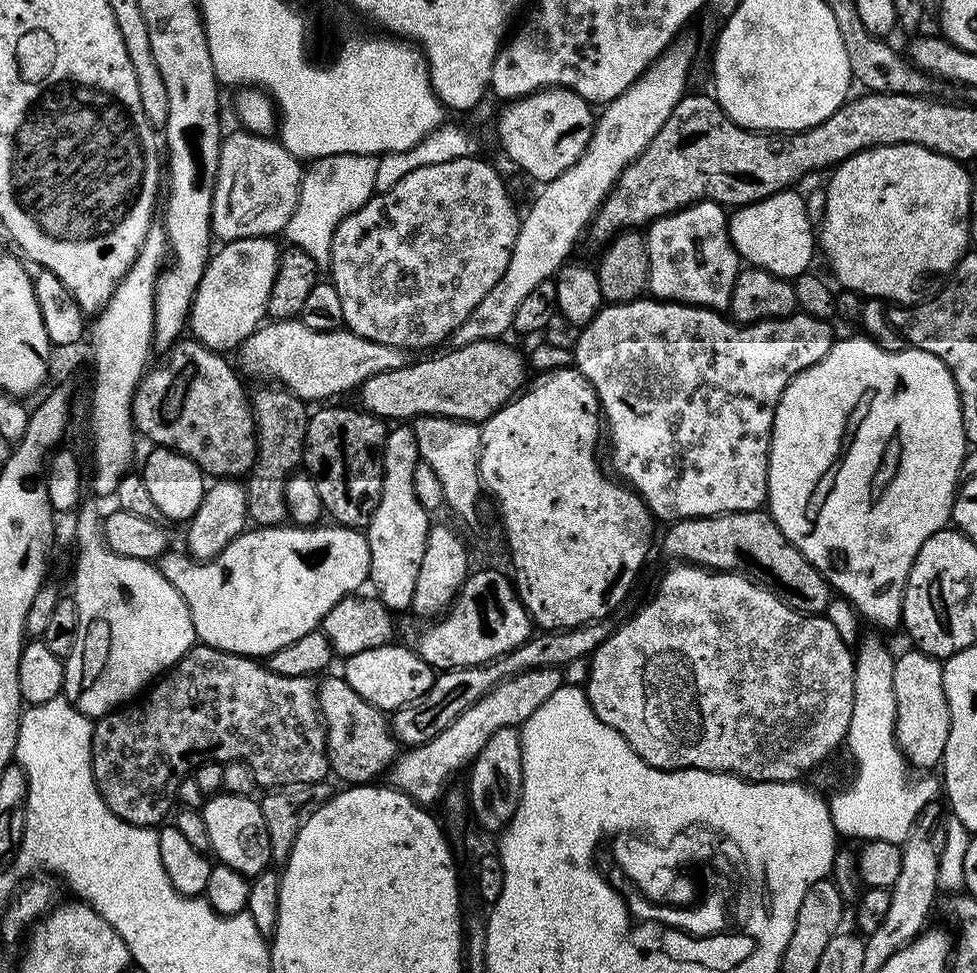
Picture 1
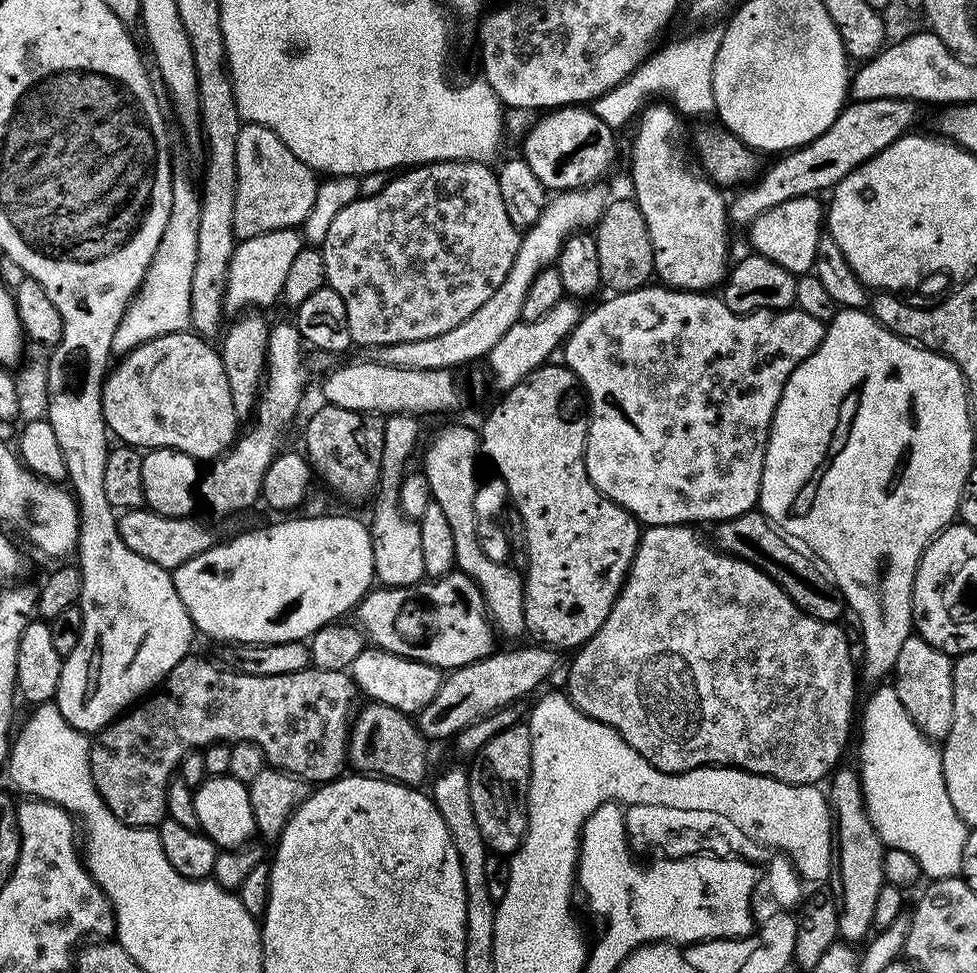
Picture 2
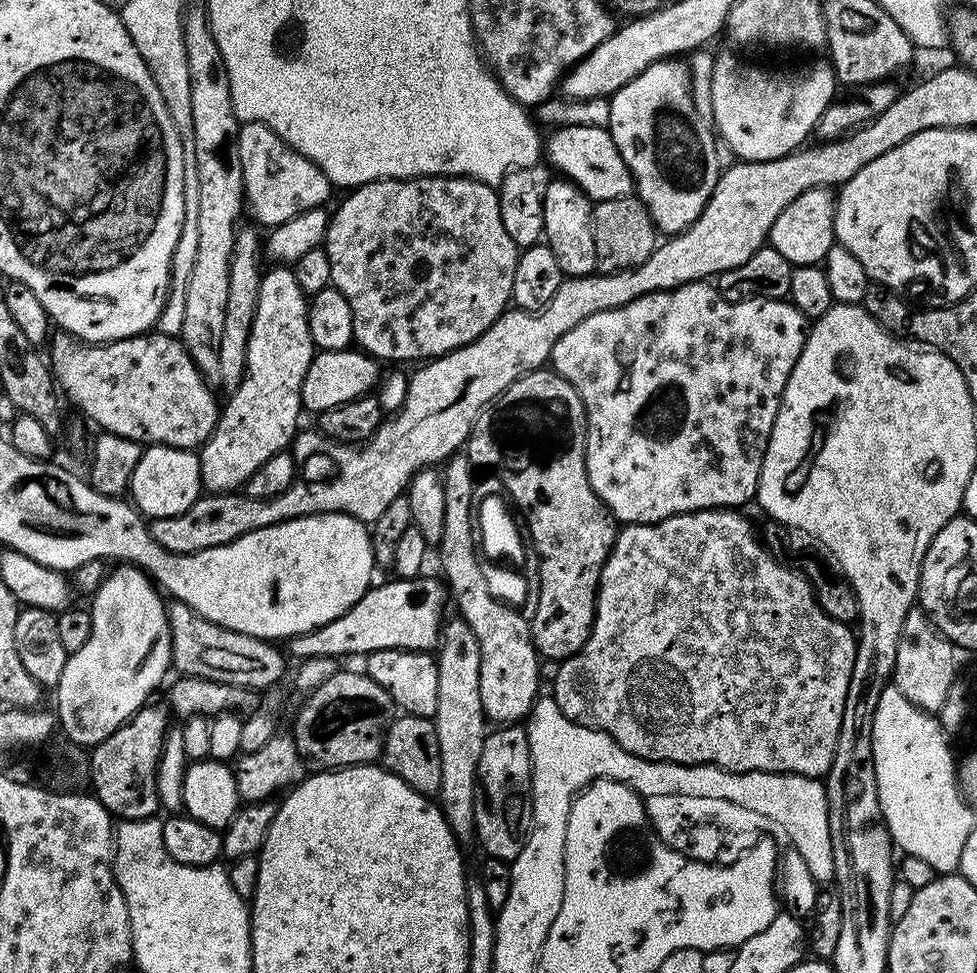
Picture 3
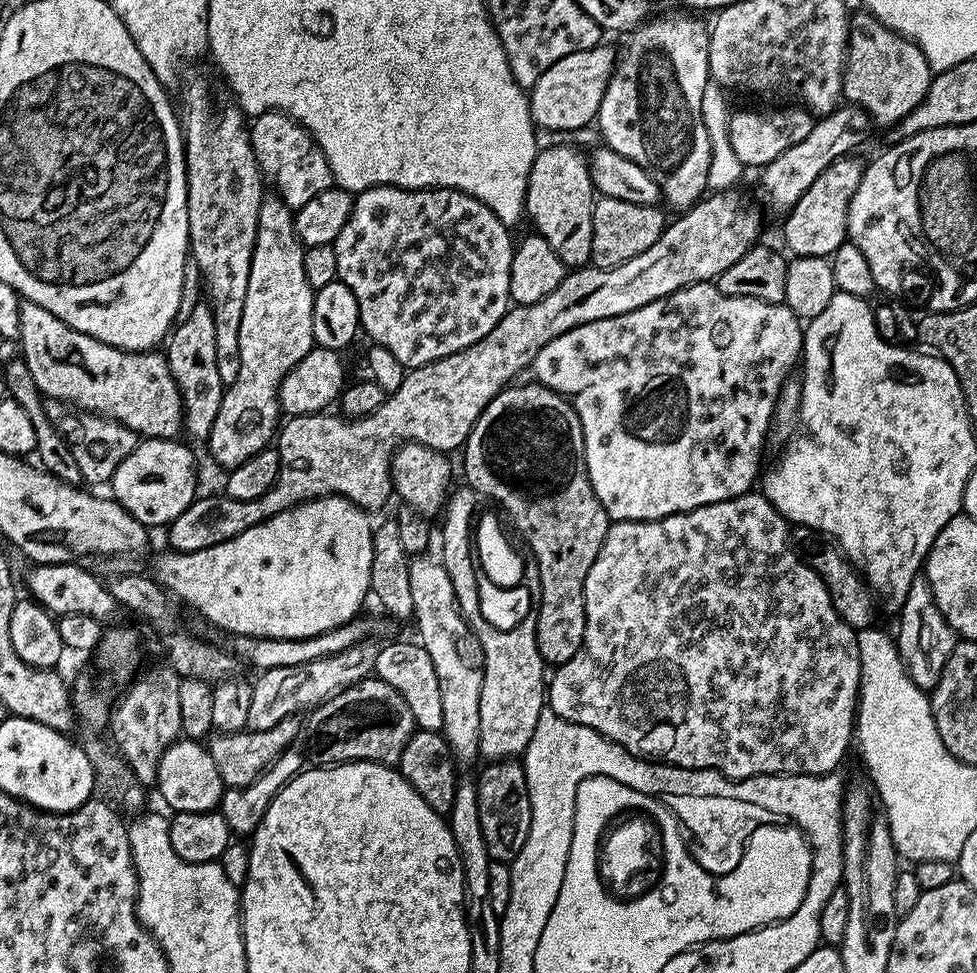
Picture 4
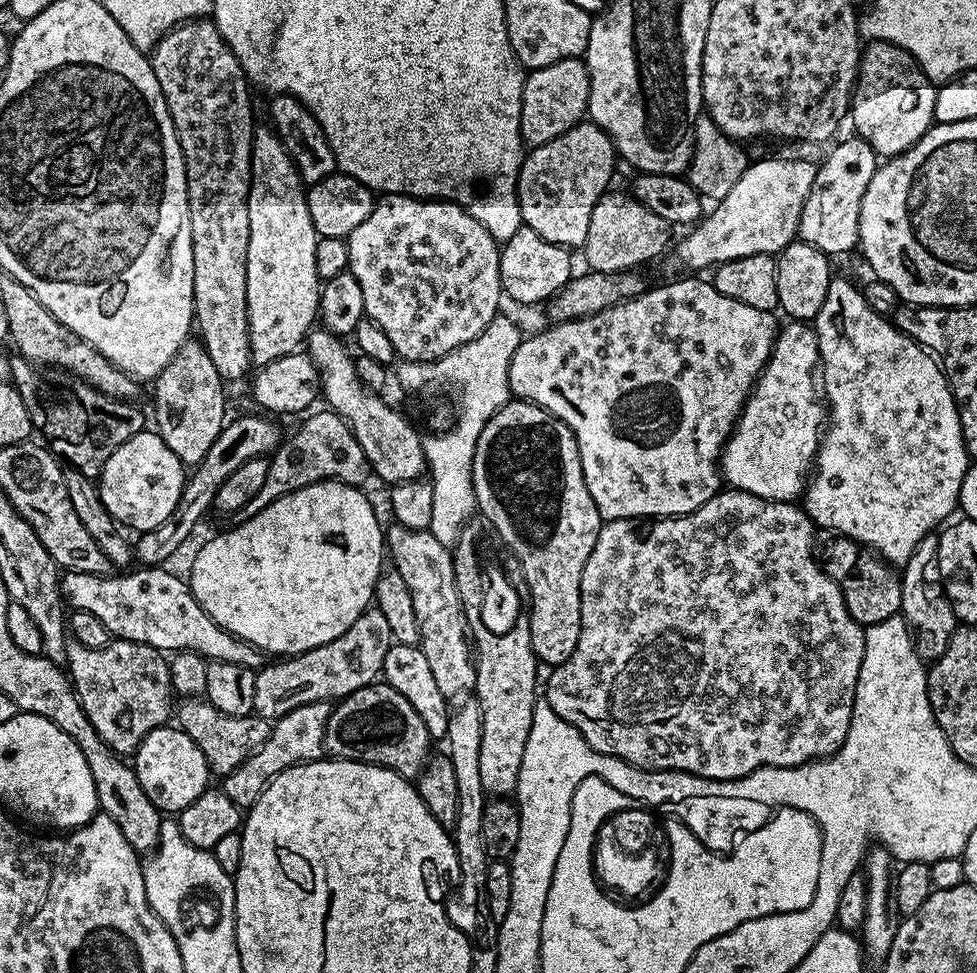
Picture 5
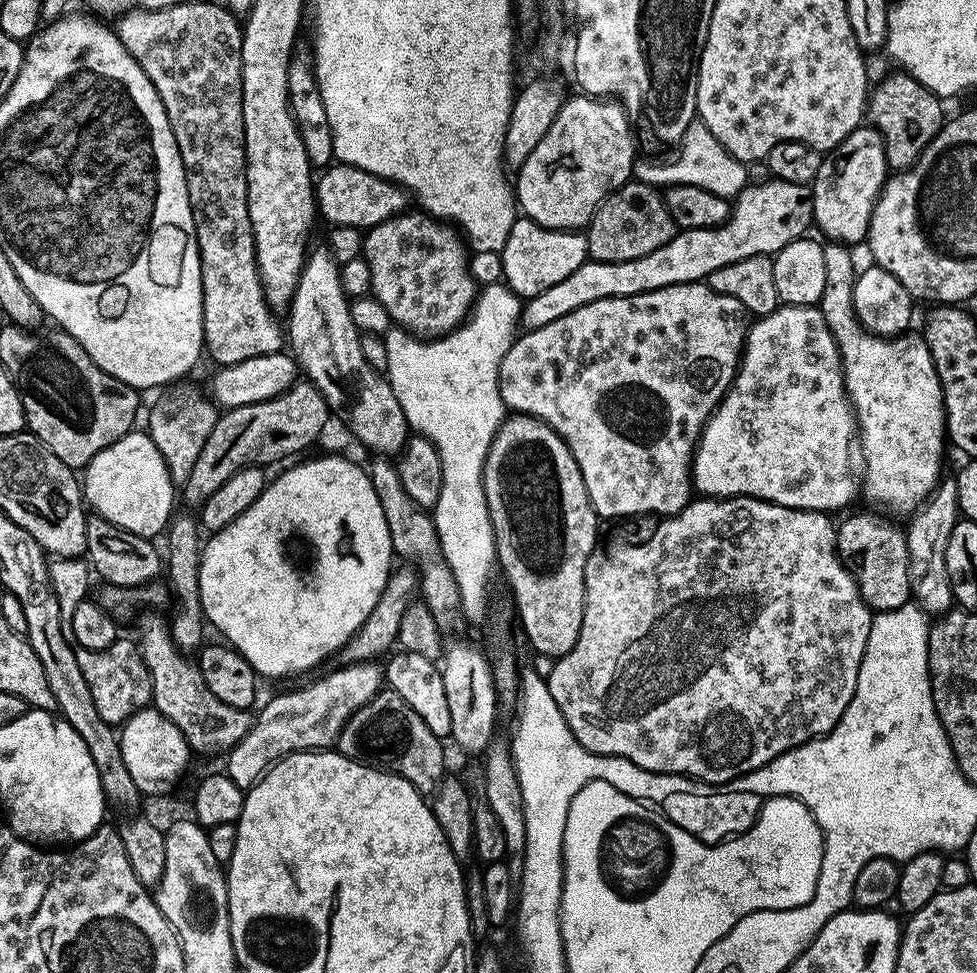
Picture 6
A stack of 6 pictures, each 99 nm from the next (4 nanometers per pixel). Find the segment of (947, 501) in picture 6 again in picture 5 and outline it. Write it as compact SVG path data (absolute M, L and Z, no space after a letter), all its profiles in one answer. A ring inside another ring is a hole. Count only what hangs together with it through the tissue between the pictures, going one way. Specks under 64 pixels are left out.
M930 534L914 546L914 554L903 564L900 572L902 586L902 606L900 615L912 629L912 641L916 653L925 662L936 660L950 646L950 638L956 633L958 621L948 595L944 593L942 570L938 566L938 539Z

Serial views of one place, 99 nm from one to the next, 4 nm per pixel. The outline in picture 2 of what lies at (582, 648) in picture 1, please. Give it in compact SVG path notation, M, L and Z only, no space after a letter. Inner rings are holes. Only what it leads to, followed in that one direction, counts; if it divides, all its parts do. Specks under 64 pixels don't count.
M528 642L525 648L512 648L509 652L493 650L489 656L467 664L461 668L453 668L441 679L438 694L434 694L434 702L430 702L415 717L416 724L420 727L420 733L429 741L444 740L455 737L463 728L469 728L475 720L490 715L492 712L499 712L501 708L515 705L515 700L528 696L543 680L552 676L556 668L557 653L547 646L541 646L535 642Z

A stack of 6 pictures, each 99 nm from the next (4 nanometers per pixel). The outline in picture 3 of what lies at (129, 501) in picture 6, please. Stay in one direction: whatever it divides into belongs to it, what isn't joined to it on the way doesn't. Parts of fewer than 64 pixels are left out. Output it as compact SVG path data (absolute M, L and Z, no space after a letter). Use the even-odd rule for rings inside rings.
M148 446L144 448L142 458L138 458L138 466L134 466L130 489L130 500L137 512L152 520L170 518L190 510L190 506L194 501L200 499L201 495L200 457L195 451L186 448L165 448L163 446Z

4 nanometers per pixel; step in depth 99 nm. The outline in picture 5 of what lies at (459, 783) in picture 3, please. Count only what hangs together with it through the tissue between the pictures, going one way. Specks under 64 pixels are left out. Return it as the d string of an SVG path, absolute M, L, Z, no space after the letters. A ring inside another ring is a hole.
M395 522L389 524L386 528L386 548L394 571L402 574L406 586L410 586L410 598L414 598L414 614L418 614L420 630L418 647L426 654L426 662L430 662L438 690L442 690L449 702L463 701L475 693L477 661L464 619L464 604L458 594L449 545L438 542L430 531L410 530Z

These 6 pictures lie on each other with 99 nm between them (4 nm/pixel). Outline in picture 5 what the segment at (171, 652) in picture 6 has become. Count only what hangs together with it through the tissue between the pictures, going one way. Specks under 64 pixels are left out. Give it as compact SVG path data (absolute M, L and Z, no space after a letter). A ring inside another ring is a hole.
M188 698L181 704L184 705L181 708L179 705L178 708L178 716L180 712L178 726L183 732L190 734L190 738L194 738L198 750L202 750L206 758L209 773L213 777L223 778L238 770L238 766L242 766L242 762L250 758L250 754L257 752L262 742L266 742L266 738L270 738L272 733L273 721L264 720L255 714L251 716L222 714L222 710L218 710L204 698Z

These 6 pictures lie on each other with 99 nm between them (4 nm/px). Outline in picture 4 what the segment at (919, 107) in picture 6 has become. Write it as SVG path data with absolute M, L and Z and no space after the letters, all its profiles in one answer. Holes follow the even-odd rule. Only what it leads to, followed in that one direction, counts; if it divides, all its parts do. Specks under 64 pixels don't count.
M860 10L848 21L848 53L844 55L844 90L843 99L847 103L854 104L868 113L871 123L884 124L883 126L895 126L922 98L926 98L926 90L930 86L934 73L926 62L922 50L913 40L907 40L894 30L890 30L884 24L872 17L871 12Z

